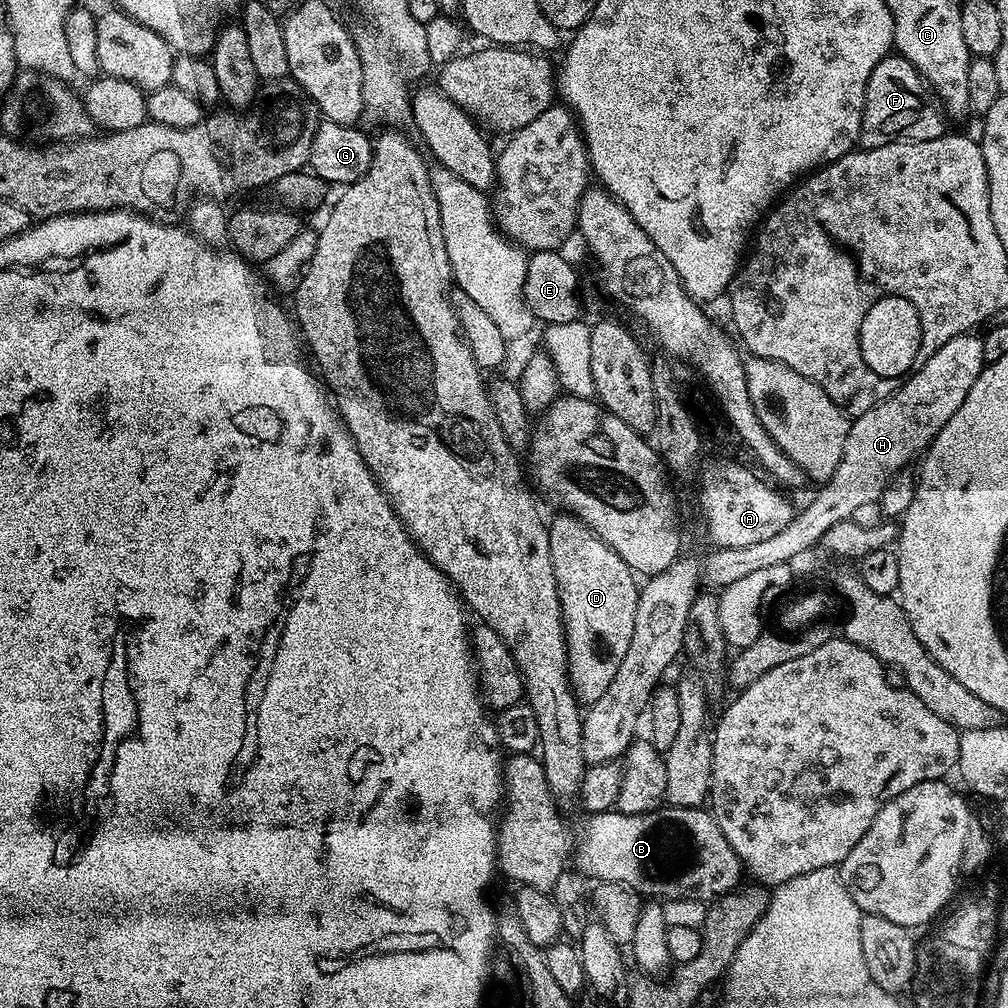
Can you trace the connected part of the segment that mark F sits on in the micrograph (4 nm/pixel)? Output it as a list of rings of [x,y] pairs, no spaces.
[[[889,54],[874,66],[874,74],[870,74],[870,82],[866,82],[866,102],[862,114],[859,143],[866,148],[877,148],[893,144],[895,140],[929,140],[945,135],[944,120],[946,113],[938,103],[933,91],[924,83],[924,77],[905,56]]]

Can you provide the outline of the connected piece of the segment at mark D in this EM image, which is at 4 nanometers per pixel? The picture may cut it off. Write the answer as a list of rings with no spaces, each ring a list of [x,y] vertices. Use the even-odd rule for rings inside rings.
[[[571,514],[559,515],[547,525],[550,562],[554,566],[560,614],[564,618],[564,640],[568,643],[568,682],[577,701],[587,706],[606,694],[610,682],[614,682],[614,674],[618,674],[618,666],[622,666],[622,658],[626,658],[626,650],[630,650],[640,588],[632,567],[609,544],[602,542],[602,538],[595,536],[587,524]]]

